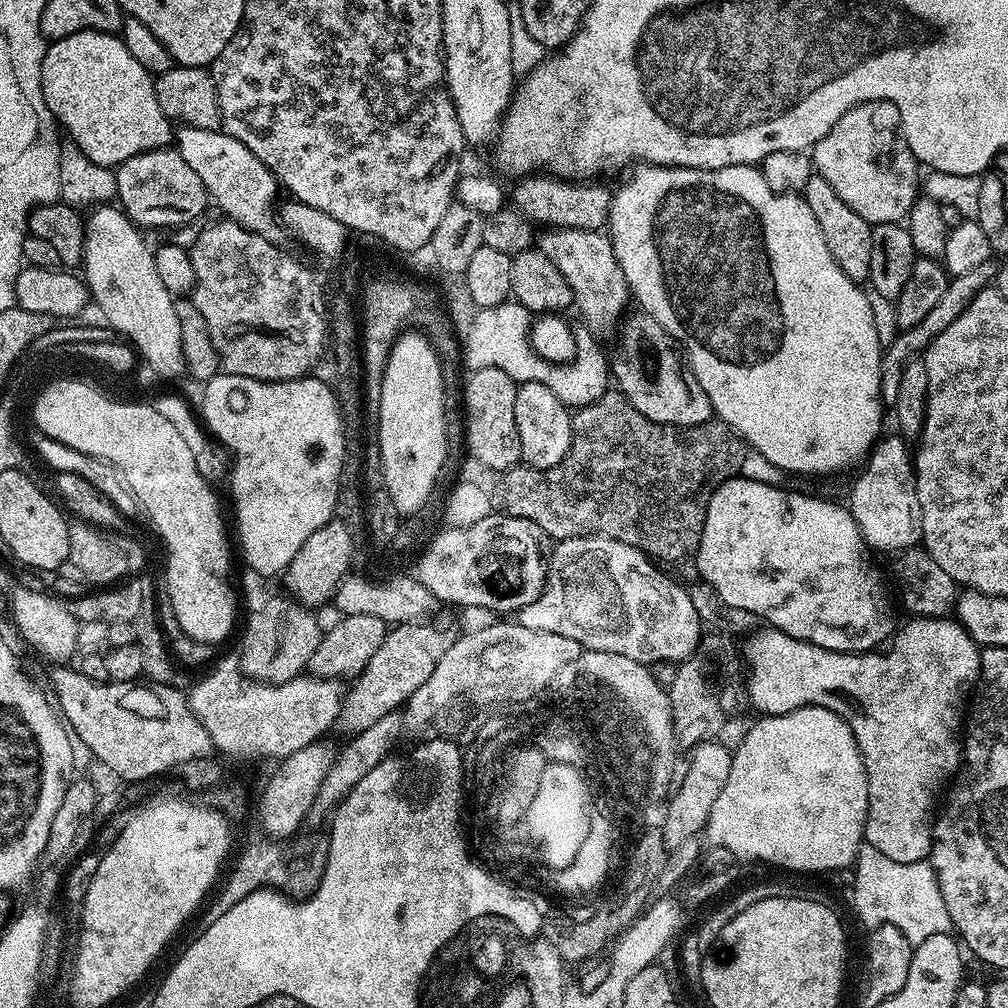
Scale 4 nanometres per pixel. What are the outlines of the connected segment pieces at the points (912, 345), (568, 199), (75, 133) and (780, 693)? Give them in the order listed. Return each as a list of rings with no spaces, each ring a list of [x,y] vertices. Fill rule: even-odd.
[[[991,259],[979,266],[974,266],[973,270],[970,270],[967,274],[951,277],[946,291],[944,291],[940,301],[932,308],[928,316],[925,316],[920,324],[916,324],[912,329],[899,331],[894,342],[885,347],[880,357],[880,398],[885,405],[895,405],[898,396],[899,379],[902,376],[902,370],[905,369],[909,361],[926,352],[934,338],[947,326],[950,326],[950,323],[954,322],[954,319],[962,312],[968,301],[995,281],[997,267],[997,263]]]
[[[529,174],[517,179],[516,189],[510,192],[510,200],[511,203],[512,200],[516,203],[516,208],[521,213],[515,212],[511,206],[505,206],[487,217],[484,221],[484,244],[493,250],[502,250],[502,254],[510,257],[529,251],[534,244],[534,232],[532,236],[532,228],[524,221],[524,216],[536,224],[544,224],[540,226],[545,229],[601,231],[608,223],[614,196],[611,191],[607,192],[602,185],[596,183],[600,182],[573,182],[555,174]]]
[[[89,30],[53,40],[45,47],[40,73],[44,101],[55,116],[57,125],[65,133],[68,131],[72,135],[69,136],[71,143],[78,145],[86,158],[98,166],[115,169],[126,162],[126,158],[134,158],[134,154],[167,148],[173,143],[174,124],[162,106],[158,106],[154,77],[136,61],[130,50],[126,50],[119,35]]]
[[[918,616],[909,619],[909,624],[904,629],[895,633],[891,641],[892,652],[879,656],[879,651],[870,652],[835,652],[826,650],[822,646],[814,646],[805,640],[790,638],[790,634],[780,632],[771,626],[765,627],[765,632],[756,632],[745,644],[742,644],[742,660],[746,665],[746,700],[749,705],[760,711],[764,716],[781,716],[799,708],[814,707],[825,708],[838,714],[850,726],[856,739],[856,748],[864,758],[864,769],[868,779],[868,821],[864,827],[864,839],[867,844],[874,846],[874,850],[886,854],[893,862],[918,862],[928,860],[932,855],[932,825],[936,795],[945,791],[946,785],[955,777],[962,767],[962,721],[966,716],[966,705],[970,700],[970,693],[975,689],[977,680],[980,679],[980,654],[981,645],[977,644],[969,632],[952,618],[938,616]]]

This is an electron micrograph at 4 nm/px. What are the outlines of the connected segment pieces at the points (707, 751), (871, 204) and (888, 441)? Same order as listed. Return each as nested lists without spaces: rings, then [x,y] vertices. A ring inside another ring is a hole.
[[[713,738],[703,740],[691,749],[692,757],[688,760],[688,769],[676,784],[670,799],[667,801],[668,813],[664,816],[662,831],[665,846],[668,850],[678,846],[678,842],[686,842],[686,838],[700,836],[708,827],[710,810],[714,810],[714,802],[718,802],[718,794],[722,794],[722,786],[730,778],[730,766],[732,765],[732,752],[726,746],[722,746]]]
[[[871,100],[868,104],[856,104],[834,122],[830,134],[822,138],[811,149],[810,155],[815,175],[826,178],[830,187],[838,193],[838,198],[854,210],[870,225],[894,224],[903,221],[912,209],[912,203],[918,198],[918,180],[916,184],[916,168],[918,162],[908,149],[900,130],[900,115],[889,100]]]
[[[899,434],[886,436],[877,439],[866,463],[859,469],[860,477],[853,482],[846,504],[869,549],[899,554],[921,543],[922,506],[918,502],[914,456],[909,445]]]

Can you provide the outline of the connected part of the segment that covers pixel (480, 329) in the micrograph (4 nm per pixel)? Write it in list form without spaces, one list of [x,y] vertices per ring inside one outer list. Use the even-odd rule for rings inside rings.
[[[509,298],[505,304],[479,309],[475,314],[477,316],[473,318],[472,325],[468,328],[468,337],[463,337],[462,340],[462,360],[467,367],[469,364],[469,369],[497,368],[498,370],[506,370],[506,374],[510,374],[510,378],[514,378],[517,385],[525,384],[526,382],[542,382],[542,386],[550,389],[563,404],[567,404],[569,409],[572,410],[585,408],[587,404],[602,398],[602,394],[609,391],[609,359],[606,356],[604,358],[603,352],[596,345],[595,338],[592,337],[595,335],[587,327],[580,326],[580,328],[577,327],[575,329],[576,356],[574,359],[568,361],[567,364],[549,364],[547,360],[540,359],[532,348],[530,333],[534,323],[533,313],[523,308],[521,304],[516,303],[515,299]]]

